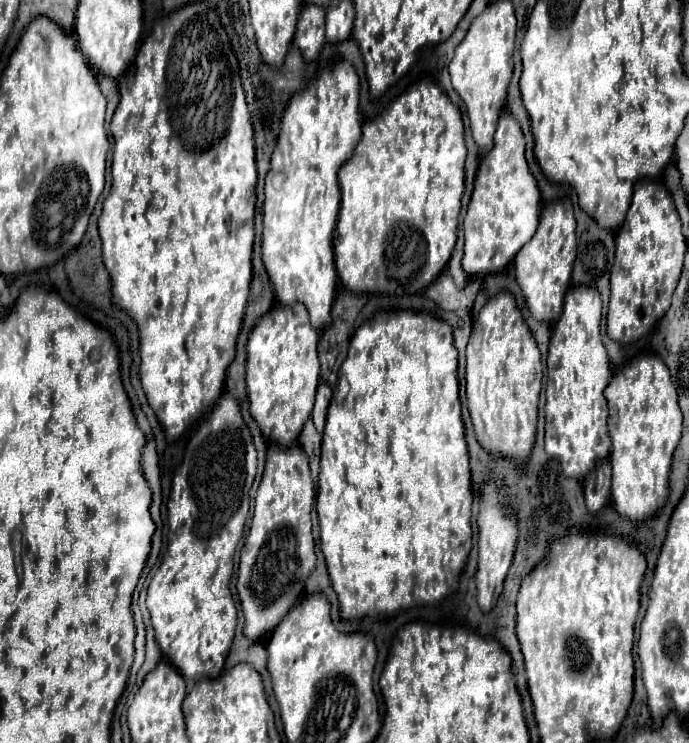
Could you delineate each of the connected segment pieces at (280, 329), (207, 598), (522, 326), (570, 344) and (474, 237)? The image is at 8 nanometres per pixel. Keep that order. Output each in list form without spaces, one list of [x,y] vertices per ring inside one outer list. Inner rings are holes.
[[[302,303],[288,307],[274,307],[260,319],[246,343],[246,387],[248,403],[254,421],[260,425],[262,435],[280,447],[290,447],[312,413],[316,385],[320,381],[318,363],[318,337],[320,333],[310,325],[308,311]]]
[[[224,391],[188,441],[184,459],[172,477],[168,549],[146,597],[162,653],[188,679],[218,677],[232,645],[238,609],[230,593],[230,581],[234,553],[244,535],[254,475],[256,449],[252,435],[242,429],[240,403]]]
[[[510,291],[488,299],[474,319],[466,361],[466,399],[478,441],[496,455],[524,461],[534,445],[542,363],[538,343]]]
[[[576,285],[568,289],[568,295],[564,297],[564,311],[558,319],[558,323],[552,329],[550,345],[548,345],[548,381],[546,381],[546,453],[550,457],[556,457],[562,465],[564,475],[582,479],[596,461],[606,459],[610,453],[610,435],[608,435],[608,411],[602,411],[602,405],[606,405],[604,389],[610,383],[612,367],[606,355],[606,347],[600,339],[600,319],[602,319],[602,297],[596,291],[596,287],[584,287]]]
[[[504,109],[500,113],[498,127],[494,133],[494,145],[480,159],[480,167],[474,181],[474,193],[464,219],[466,245],[462,267],[468,275],[502,271],[520,251],[520,247],[524,247],[524,243],[532,239],[538,227],[542,199],[536,179],[528,169],[524,149],[526,139],[522,127],[518,119],[508,109]]]

